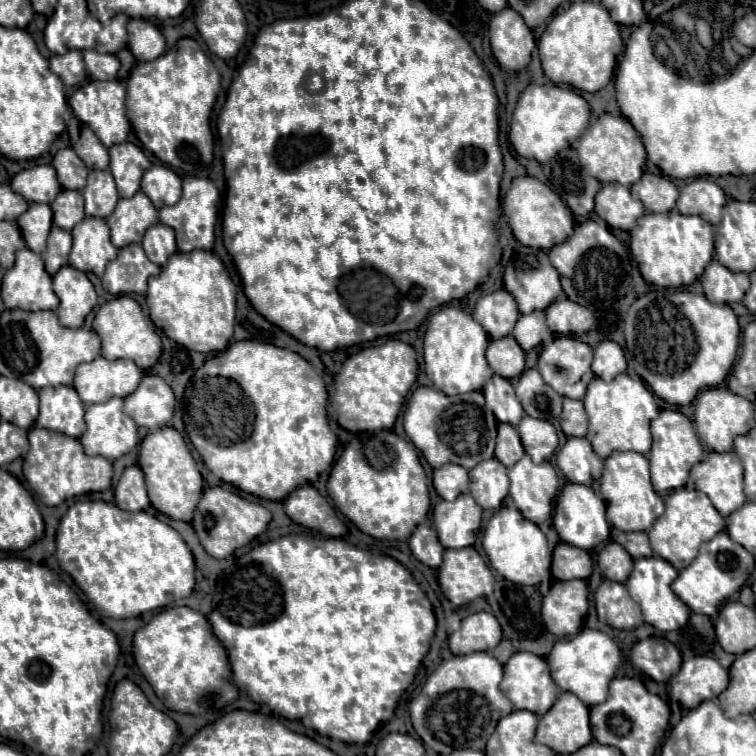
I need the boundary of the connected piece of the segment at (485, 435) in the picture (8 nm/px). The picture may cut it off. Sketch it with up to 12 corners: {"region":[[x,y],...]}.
{"region":[[419,386],[405,432],[433,468],[439,440],[471,470],[493,458],[497,420],[481,392]]}

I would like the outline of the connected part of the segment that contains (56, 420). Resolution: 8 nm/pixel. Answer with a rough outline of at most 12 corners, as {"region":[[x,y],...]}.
{"region":[[73,386],[41,388],[39,428],[79,438],[85,406]]}

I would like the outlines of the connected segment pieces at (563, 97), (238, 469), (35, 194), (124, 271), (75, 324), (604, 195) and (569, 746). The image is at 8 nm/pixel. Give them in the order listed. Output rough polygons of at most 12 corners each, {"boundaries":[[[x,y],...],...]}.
{"boundaries":[[[527,86],[511,118],[519,156],[545,164],[589,124],[573,88]],[[255,340],[205,360],[187,434],[267,500],[329,472],[325,382]],[[49,164],[21,170],[11,188],[27,202],[55,200],[61,192]],[[141,244],[117,248],[101,276],[111,294],[145,294],[161,268]],[[63,266],[53,276],[59,322],[79,328],[97,304],[85,272]],[[605,184],[595,212],[619,230],[631,230],[645,212],[627,186]],[[563,692],[539,718],[537,740],[573,754],[591,736],[589,708]]]}

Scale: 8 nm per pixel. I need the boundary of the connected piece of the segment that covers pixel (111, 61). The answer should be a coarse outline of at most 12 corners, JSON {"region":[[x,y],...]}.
{"region":[[83,52],[88,76],[93,80],[117,77],[115,54]]}

